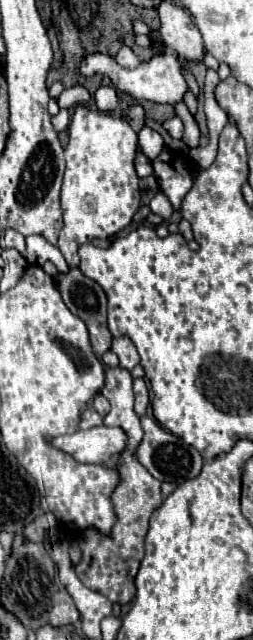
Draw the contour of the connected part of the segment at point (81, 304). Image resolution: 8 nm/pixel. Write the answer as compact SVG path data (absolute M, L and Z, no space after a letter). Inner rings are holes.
M71 267L69 273L59 273L55 285L69 307L69 311L81 317L89 329L93 353L101 357L111 349L111 333L107 329L107 297L99 283L81 273L79 267Z

